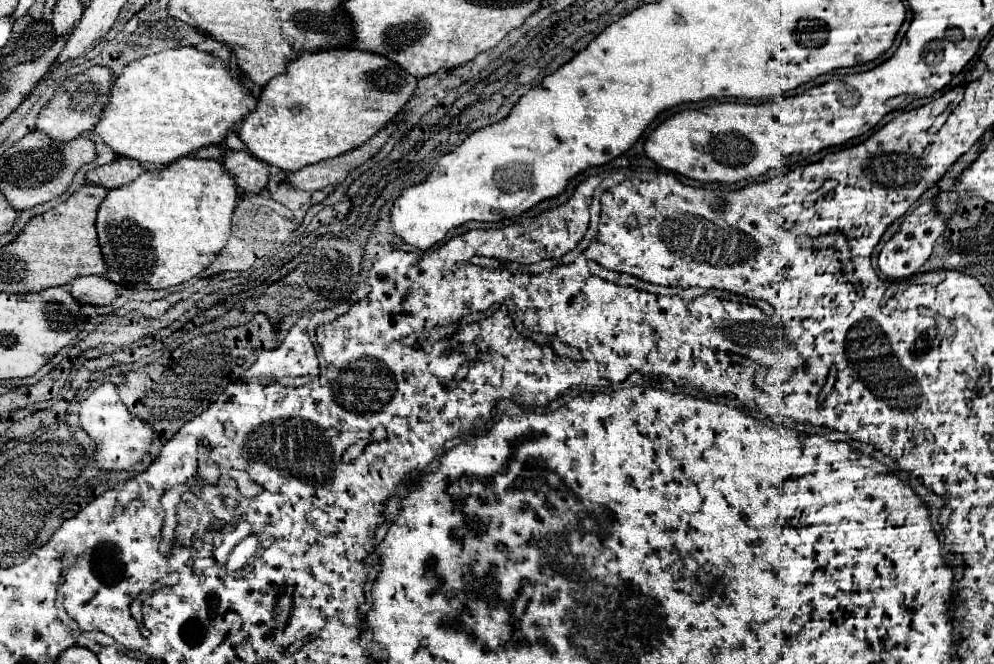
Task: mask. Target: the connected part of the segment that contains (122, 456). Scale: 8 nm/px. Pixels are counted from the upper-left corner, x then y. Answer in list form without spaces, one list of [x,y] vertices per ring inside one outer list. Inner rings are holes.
[[[109,382],[99,386],[87,400],[81,402],[81,426],[83,430],[97,442],[97,452],[95,452],[95,462],[103,470],[127,470],[135,466],[145,454],[147,448],[153,444],[155,432],[151,430],[149,424],[141,422],[139,418],[131,418],[129,410],[121,402],[117,388]]]

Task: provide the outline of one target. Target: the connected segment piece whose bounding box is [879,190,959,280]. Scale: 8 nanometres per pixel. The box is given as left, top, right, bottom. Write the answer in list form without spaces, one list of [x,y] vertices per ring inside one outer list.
[[[957,190],[953,192],[943,192],[939,194],[935,200],[927,200],[923,202],[919,208],[915,208],[905,222],[901,224],[899,232],[883,246],[883,252],[879,254],[879,270],[895,280],[903,280],[913,276],[923,264],[925,260],[931,256],[931,250],[935,246],[935,240],[943,234],[945,230],[945,220],[951,214],[951,210],[955,210],[957,204]]]

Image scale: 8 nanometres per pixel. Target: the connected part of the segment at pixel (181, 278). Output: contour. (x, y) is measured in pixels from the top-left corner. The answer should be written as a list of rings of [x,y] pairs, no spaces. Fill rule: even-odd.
[[[183,158],[171,168],[147,170],[135,182],[109,190],[97,214],[99,244],[107,264],[107,278],[129,290],[167,290],[203,272],[225,248],[239,190],[219,160]]]

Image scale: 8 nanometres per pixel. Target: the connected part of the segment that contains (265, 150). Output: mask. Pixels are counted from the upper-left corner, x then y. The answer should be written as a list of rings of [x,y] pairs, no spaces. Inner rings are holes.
[[[327,50],[303,54],[287,66],[287,72],[283,76],[273,78],[263,88],[257,100],[257,110],[251,112],[247,120],[243,120],[237,134],[255,158],[271,166],[277,166],[285,172],[295,172],[303,166],[317,164],[321,160],[329,160],[363,146],[399,114],[399,110],[415,94],[415,86],[417,78],[413,78],[409,72],[405,72],[399,64],[391,62],[389,58],[373,52]]]

